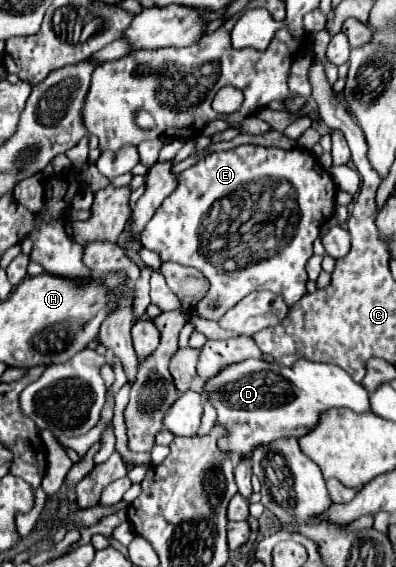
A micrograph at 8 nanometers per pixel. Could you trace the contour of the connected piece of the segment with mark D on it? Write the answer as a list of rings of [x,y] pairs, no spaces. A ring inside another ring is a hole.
[[[246,359],[222,367],[214,377],[206,379],[206,399],[216,409],[216,425],[226,429],[226,435],[218,439],[218,447],[224,455],[238,455],[246,459],[256,447],[270,445],[282,437],[302,437],[314,423],[318,423],[320,411],[332,407],[346,407],[356,413],[368,411],[368,391],[354,383],[340,367],[312,363],[306,359],[296,361],[292,367],[268,363],[264,359]]]

